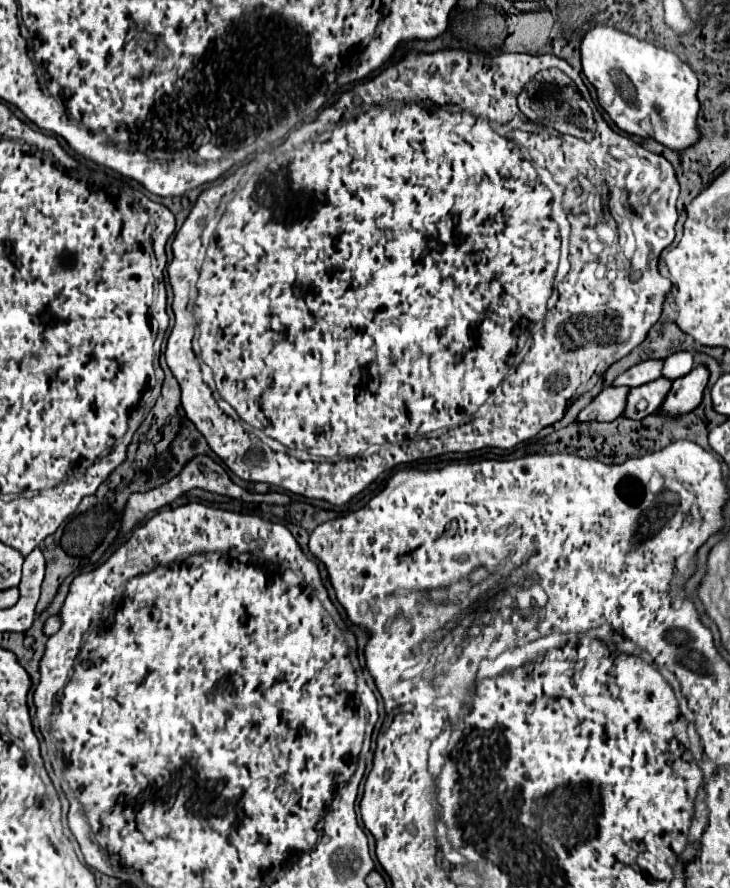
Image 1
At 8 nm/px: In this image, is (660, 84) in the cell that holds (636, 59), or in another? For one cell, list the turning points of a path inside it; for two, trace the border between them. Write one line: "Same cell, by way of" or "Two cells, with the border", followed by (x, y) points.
Same cell, by way of (653, 67)

